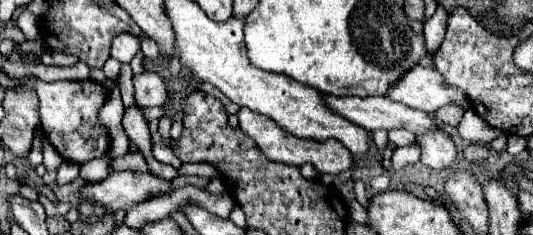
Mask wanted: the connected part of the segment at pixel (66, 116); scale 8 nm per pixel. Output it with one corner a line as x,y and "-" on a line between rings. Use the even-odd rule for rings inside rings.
29,76
27,80
17,82
19,88
33,90
39,98
39,120
45,138
57,148
57,152
71,162
85,162
91,158
101,158
107,152
109,146
109,132
99,126
97,122
97,110
105,104
107,92
101,88
99,82
85,80
85,82
43,82
35,76

